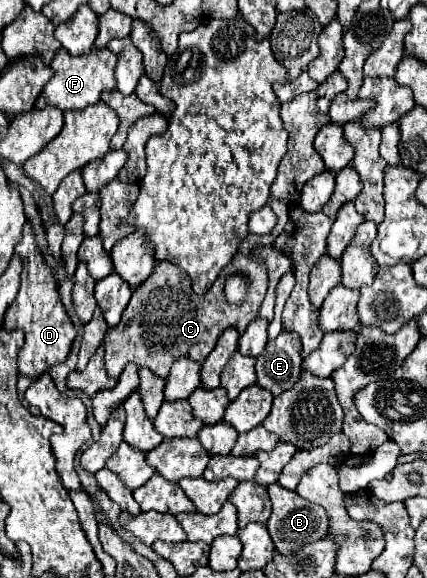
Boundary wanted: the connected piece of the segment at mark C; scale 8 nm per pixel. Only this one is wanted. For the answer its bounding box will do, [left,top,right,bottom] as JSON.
[103,199,289,379]

